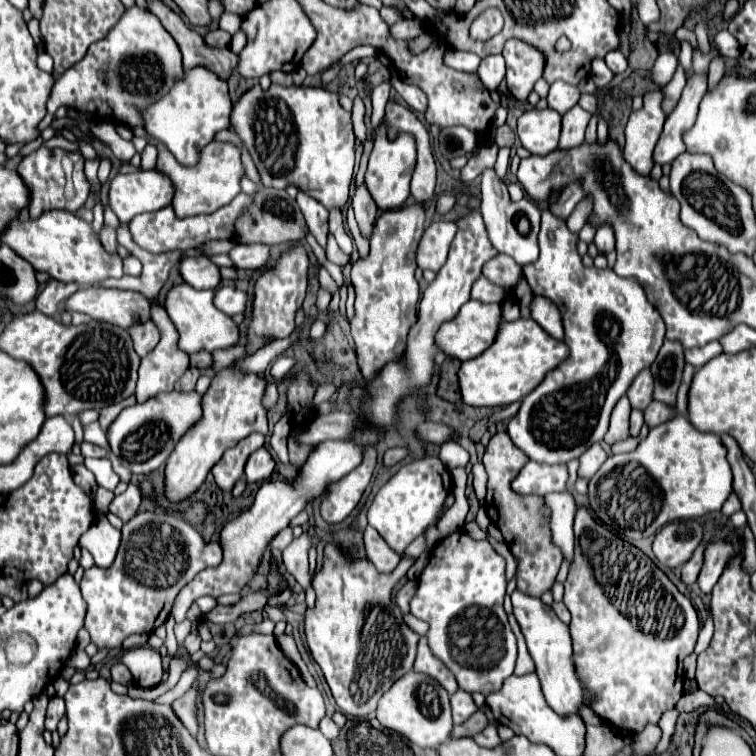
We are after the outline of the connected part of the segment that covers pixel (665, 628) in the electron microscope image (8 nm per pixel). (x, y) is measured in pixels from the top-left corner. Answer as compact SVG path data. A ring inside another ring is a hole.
M586 506L576 512L574 534L574 566L564 584L564 604L572 614L570 634L576 672L582 684L596 694L592 710L600 718L638 734L646 724L658 724L660 716L680 700L684 678L678 678L678 672L682 660L694 652L700 620L692 602L686 600L670 578L642 550L596 522ZM680 610L682 630L672 634L676 622L680 622Z

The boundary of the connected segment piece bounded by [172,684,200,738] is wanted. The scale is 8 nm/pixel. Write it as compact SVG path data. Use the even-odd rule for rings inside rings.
M194 684L182 698L178 698L178 700L172 702L174 714L190 730L190 734L194 734L194 738L198 734L198 716L196 716L198 694L200 694L200 688L198 688L198 684Z

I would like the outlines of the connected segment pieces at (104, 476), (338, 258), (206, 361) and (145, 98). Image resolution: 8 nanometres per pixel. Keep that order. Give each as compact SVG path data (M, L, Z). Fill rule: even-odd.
M100 458L100 460L90 460L88 464L90 472L96 476L98 486L106 488L106 490L114 490L116 484L120 482L120 476L112 470L112 464L108 458Z
M328 234L327 246L326 246L326 257L331 262L342 266L346 265L346 260L350 259L350 256L344 254L336 243L333 235Z
M202 350L196 354L190 355L190 365L198 368L210 368L212 364L212 355L208 351Z
M132 6L122 14L120 22L106 38L94 42L86 56L58 78L48 98L48 114L54 116L60 106L72 106L82 112L92 112L96 118L114 116L120 124L142 126L138 110L166 94L176 76L182 76L182 54L178 44L150 10ZM102 70L106 72L106 82L100 78Z

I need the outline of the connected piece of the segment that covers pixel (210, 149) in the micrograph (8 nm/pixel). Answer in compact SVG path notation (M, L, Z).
M141 127L131 128L135 136L141 136L148 140L149 144L158 148L158 164L156 170L162 170L170 180L174 182L174 200L172 208L178 218L186 216L198 216L198 214L210 214L234 200L240 192L240 180L246 176L244 166L242 166L242 150L234 146L232 142L210 142L202 150L202 158L196 166L182 166L168 150L164 150L164 144L148 136L146 131Z

